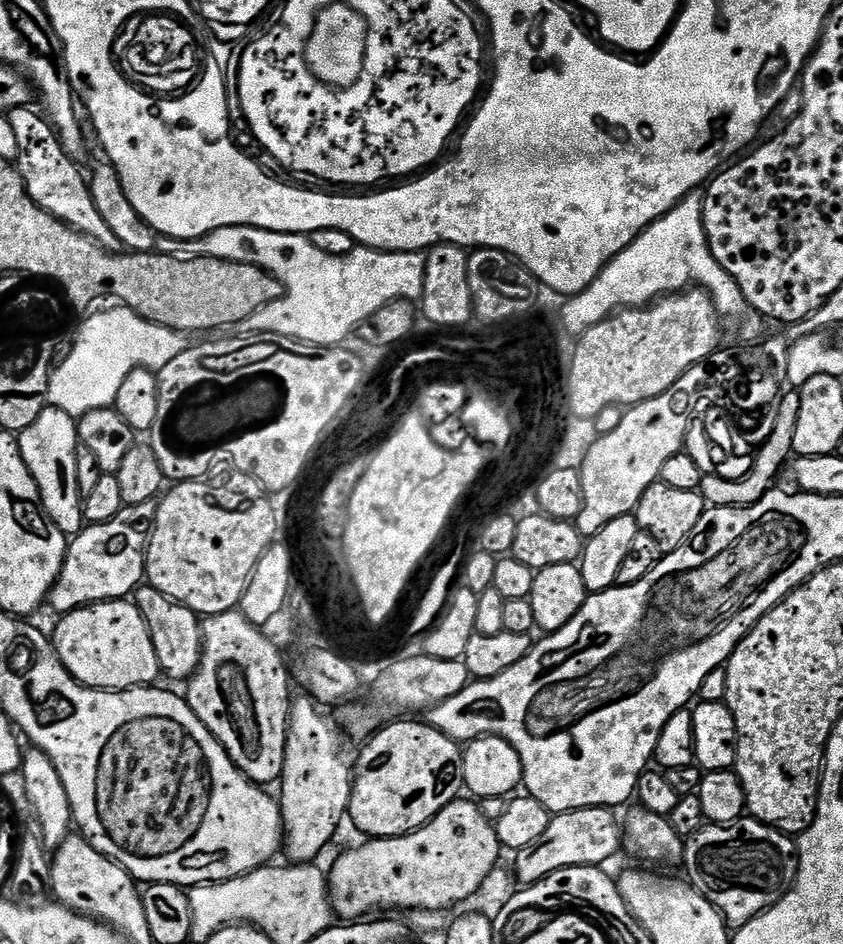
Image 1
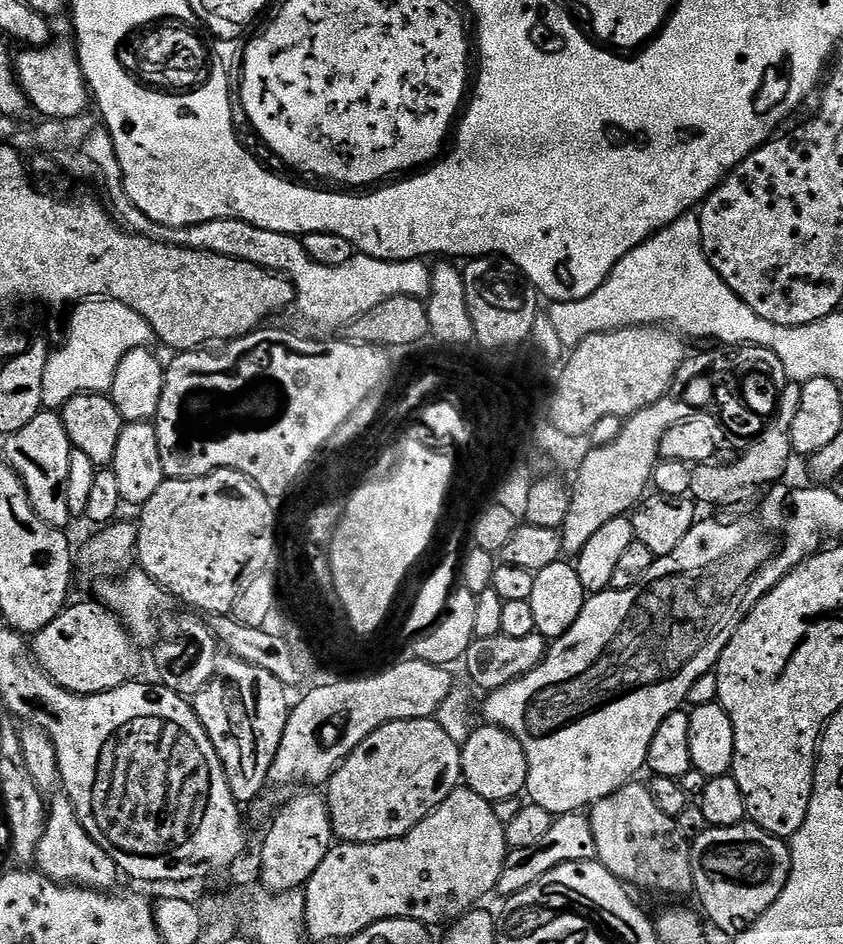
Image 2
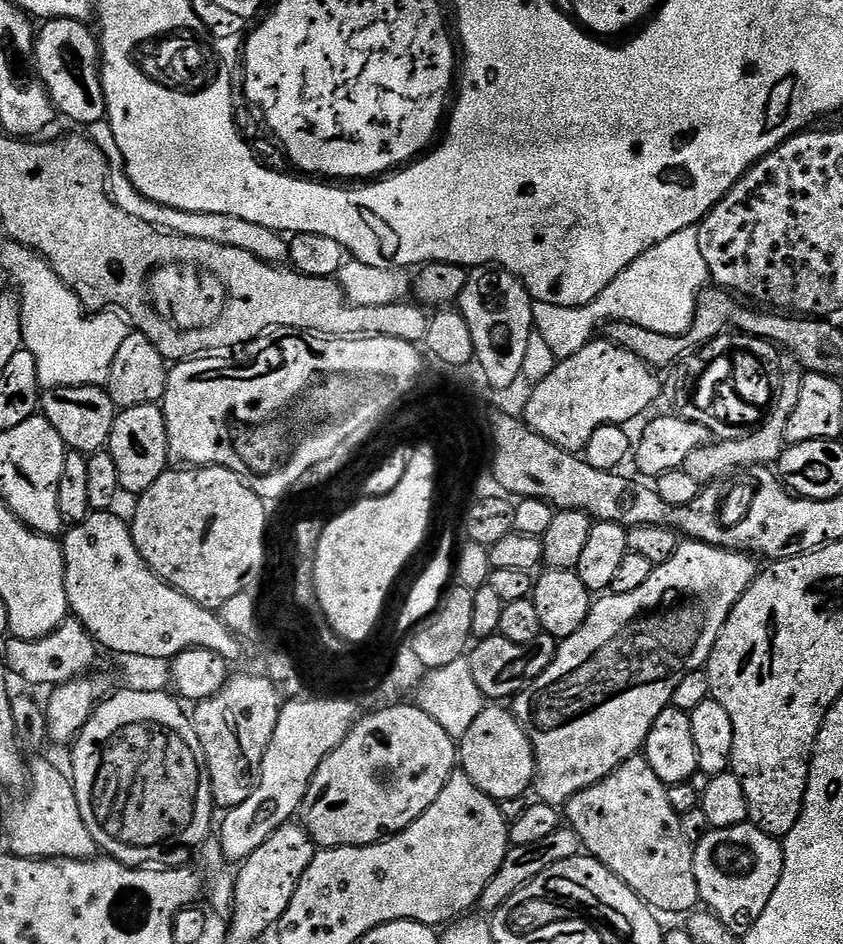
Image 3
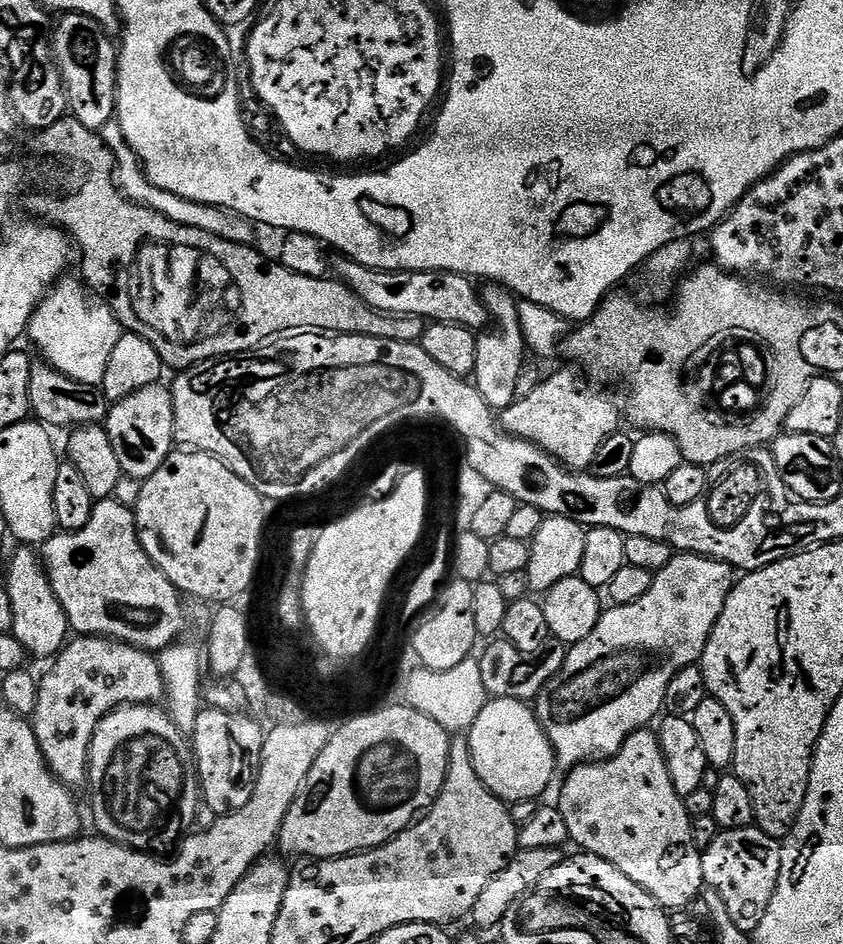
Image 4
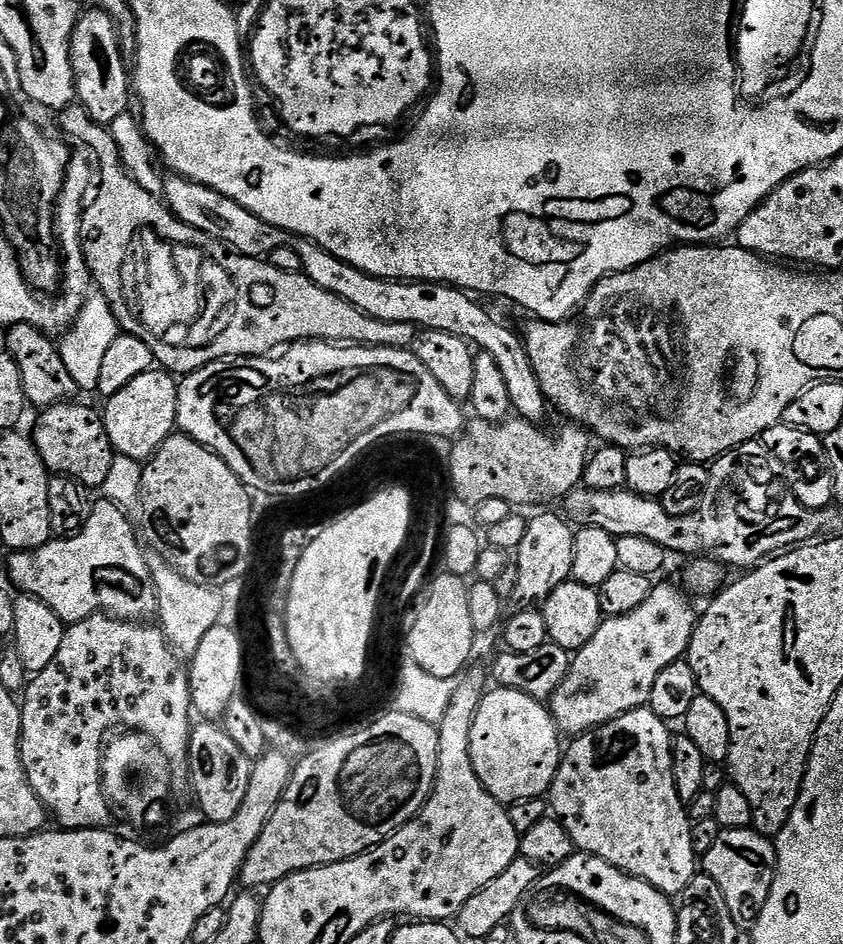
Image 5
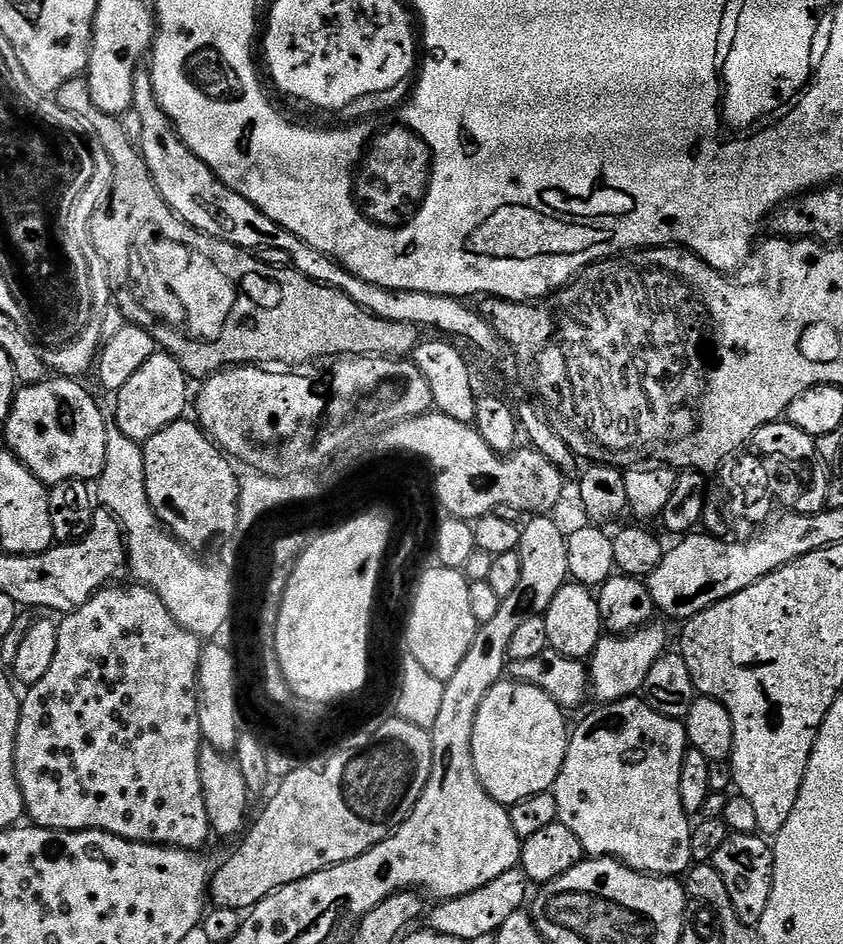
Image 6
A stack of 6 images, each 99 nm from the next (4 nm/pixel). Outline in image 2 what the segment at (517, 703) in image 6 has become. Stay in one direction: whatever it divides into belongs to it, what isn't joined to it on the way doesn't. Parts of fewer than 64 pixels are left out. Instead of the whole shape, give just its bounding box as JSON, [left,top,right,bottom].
[460,727,528,800]

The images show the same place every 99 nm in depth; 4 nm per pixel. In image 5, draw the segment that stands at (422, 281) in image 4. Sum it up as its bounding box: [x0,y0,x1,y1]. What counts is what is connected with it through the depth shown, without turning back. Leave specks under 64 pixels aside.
[162,174,550,422]

